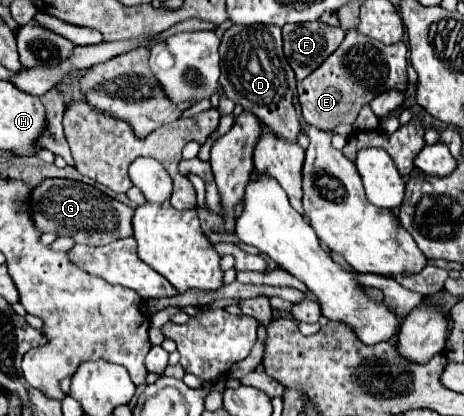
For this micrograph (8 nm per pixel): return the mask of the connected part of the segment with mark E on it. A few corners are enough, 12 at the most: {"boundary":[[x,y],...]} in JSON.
{"boundary":[[354,29],[298,83],[304,121],[354,123],[388,89],[406,91],[402,41]]}

